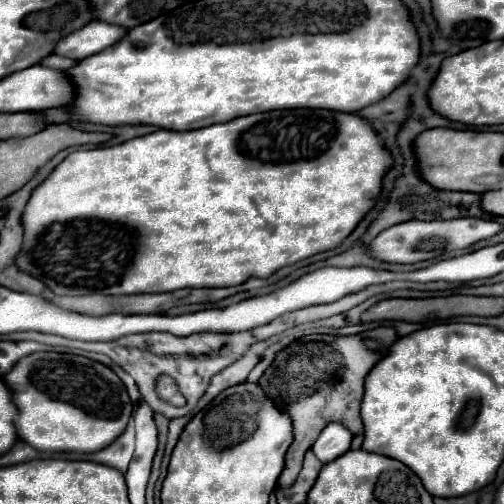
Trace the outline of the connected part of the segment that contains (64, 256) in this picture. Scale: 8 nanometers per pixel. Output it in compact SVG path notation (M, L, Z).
M283 109L265 111L231 119L227 123L215 123L193 131L167 131L135 137L131 141L89 149L73 151L55 171L31 193L31 199L23 213L25 239L23 249L17 255L17 265L33 277L45 281L57 295L133 295L133 293L165 293L185 287L231 287L241 285L251 277L269 277L281 267L293 265L301 259L313 257L321 251L339 247L361 223L361 219L375 207L381 197L383 177L391 169L393 157L385 147L381 131L365 117L329 109Z

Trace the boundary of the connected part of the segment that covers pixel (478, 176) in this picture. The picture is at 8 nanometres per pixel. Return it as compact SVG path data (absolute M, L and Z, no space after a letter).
M437 127L419 135L415 147L419 155L421 177L437 189L485 193L503 185L503 181L497 179L503 173L503 133Z

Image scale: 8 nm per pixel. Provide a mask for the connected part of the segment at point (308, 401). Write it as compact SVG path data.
M377 327L349 337L309 335L293 341L277 353L275 361L259 379L259 387L265 391L265 395L293 421L295 441L287 451L285 469L277 479L277 487L289 487L295 483L305 451L311 449L327 423L341 423L353 435L363 433L363 423L359 417L363 377L389 353L389 347L395 343L395 339L397 335L393 327Z

